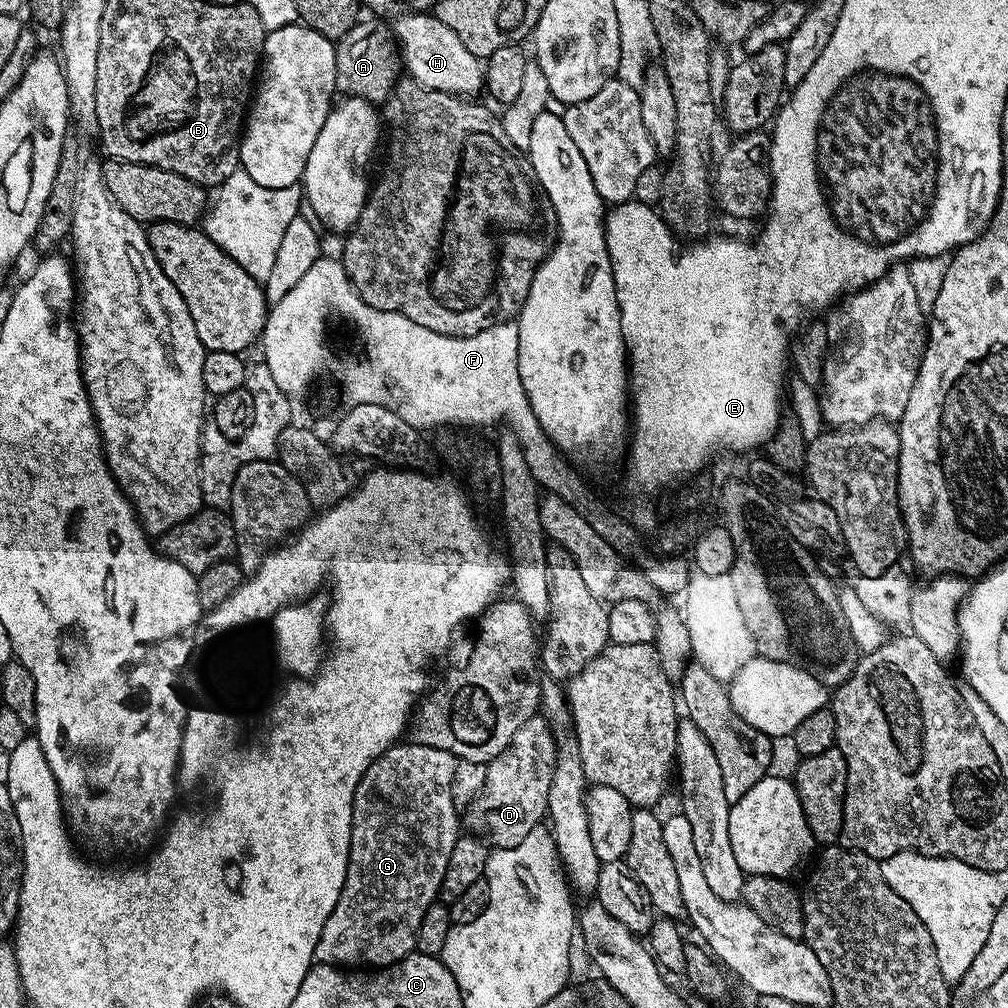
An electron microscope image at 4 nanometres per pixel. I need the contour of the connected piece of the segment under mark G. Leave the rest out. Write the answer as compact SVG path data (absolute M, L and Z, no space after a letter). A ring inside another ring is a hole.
M397 742L364 771L364 777L358 782L352 803L352 833L350 834L346 882L342 886L342 894L338 898L330 918L326 918L326 926L322 926L322 934L318 938L315 955L315 959L319 963L333 966L371 966L373 969L379 970L388 967L389 964L397 964L402 957L408 956L414 951L418 925L422 923L422 914L426 914L426 910L431 904L437 903L442 886L442 874L446 874L446 862L450 862L450 850L454 850L454 842L458 835L458 829L456 829L456 824L458 828L458 813L450 798L450 782L454 778L456 761L456 757L450 755L446 750L434 750L434 746Z

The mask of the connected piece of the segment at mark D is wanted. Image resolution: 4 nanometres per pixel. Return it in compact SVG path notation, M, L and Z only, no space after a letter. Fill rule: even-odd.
M543 715L531 716L523 726L518 726L518 734L510 738L506 750L489 760L486 770L486 786L474 798L474 802L462 813L462 824L469 833L483 838L493 849L513 848L530 834L530 830L541 827L548 810L550 798L550 782L554 778L554 766L556 765L557 737L552 737L552 728L547 724L549 721Z

